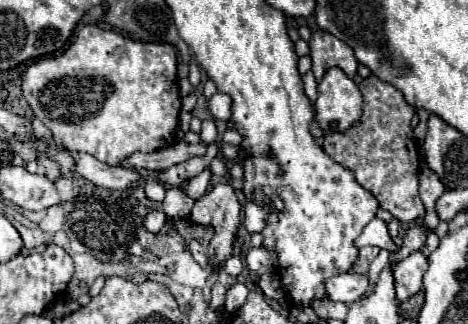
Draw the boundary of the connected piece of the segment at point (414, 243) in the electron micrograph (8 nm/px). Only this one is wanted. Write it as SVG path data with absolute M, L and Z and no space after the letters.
M411 227L411 229L405 233L405 237L403 237L403 241L405 241L403 247L401 247L395 255L391 255L391 263L393 263L395 259L401 259L401 257L405 257L405 255L421 249L421 247L425 245L425 237L427 237L427 231L425 231L423 227Z

